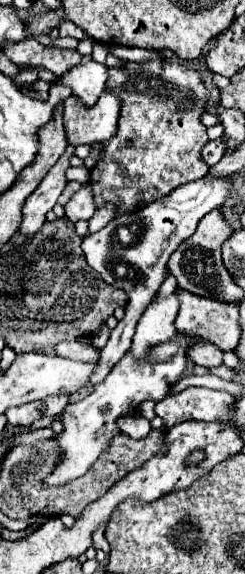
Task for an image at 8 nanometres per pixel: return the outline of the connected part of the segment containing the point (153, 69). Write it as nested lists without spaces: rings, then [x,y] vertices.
[[[127,62],[125,68],[121,70],[115,70],[115,68],[109,68],[109,82],[107,82],[107,88],[113,88],[113,92],[121,98],[121,116],[119,116],[119,130],[113,138],[109,138],[107,142],[103,142],[101,146],[101,156],[95,164],[95,168],[91,170],[91,188],[93,188],[93,194],[95,194],[95,204],[101,206],[103,202],[115,202],[119,204],[125,212],[133,212],[133,210],[139,210],[141,206],[147,206],[149,202],[157,200],[157,198],[163,198],[165,194],[169,194],[169,190],[185,184],[185,182],[191,182],[191,180],[197,180],[197,178],[203,178],[209,170],[209,166],[201,160],[201,150],[203,146],[209,142],[207,140],[207,134],[205,134],[205,126],[201,124],[199,116],[201,112],[205,110],[205,100],[207,100],[207,88],[203,86],[201,78],[199,78],[199,72],[195,68],[189,68],[189,66],[183,66],[183,64],[173,64],[173,62]]]

